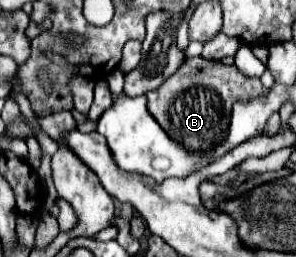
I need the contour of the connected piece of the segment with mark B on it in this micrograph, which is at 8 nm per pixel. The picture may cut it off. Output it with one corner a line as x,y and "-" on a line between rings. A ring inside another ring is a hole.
204,57
188,59
178,73
162,83
160,89
148,93
148,111
170,135
170,139
190,147
190,151
210,151
214,143
226,137
226,127
230,125
232,105
238,101
254,99
254,95
266,95
266,87
260,79
246,79
234,65
224,65
220,61
210,61

